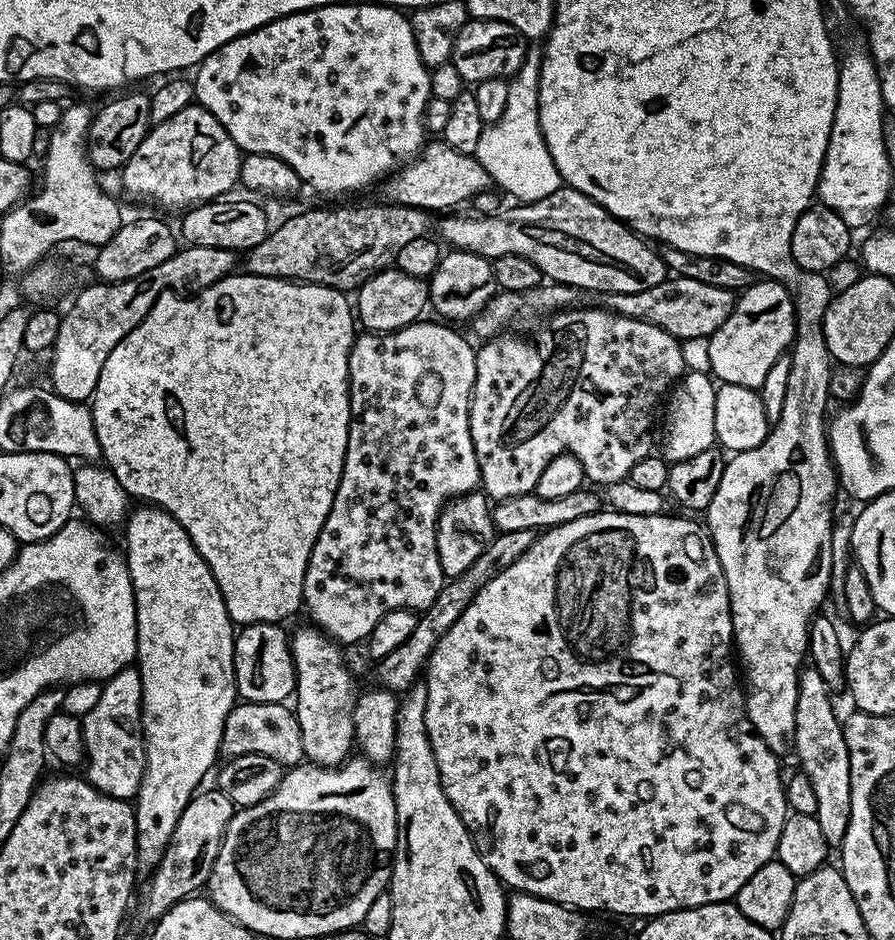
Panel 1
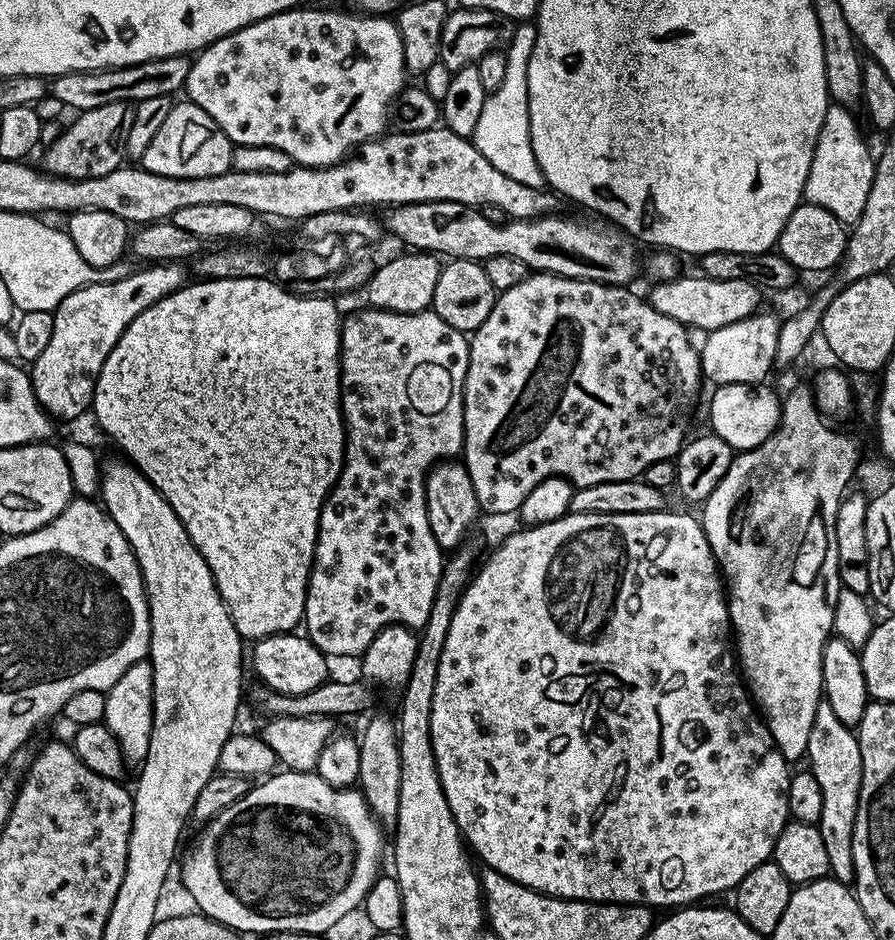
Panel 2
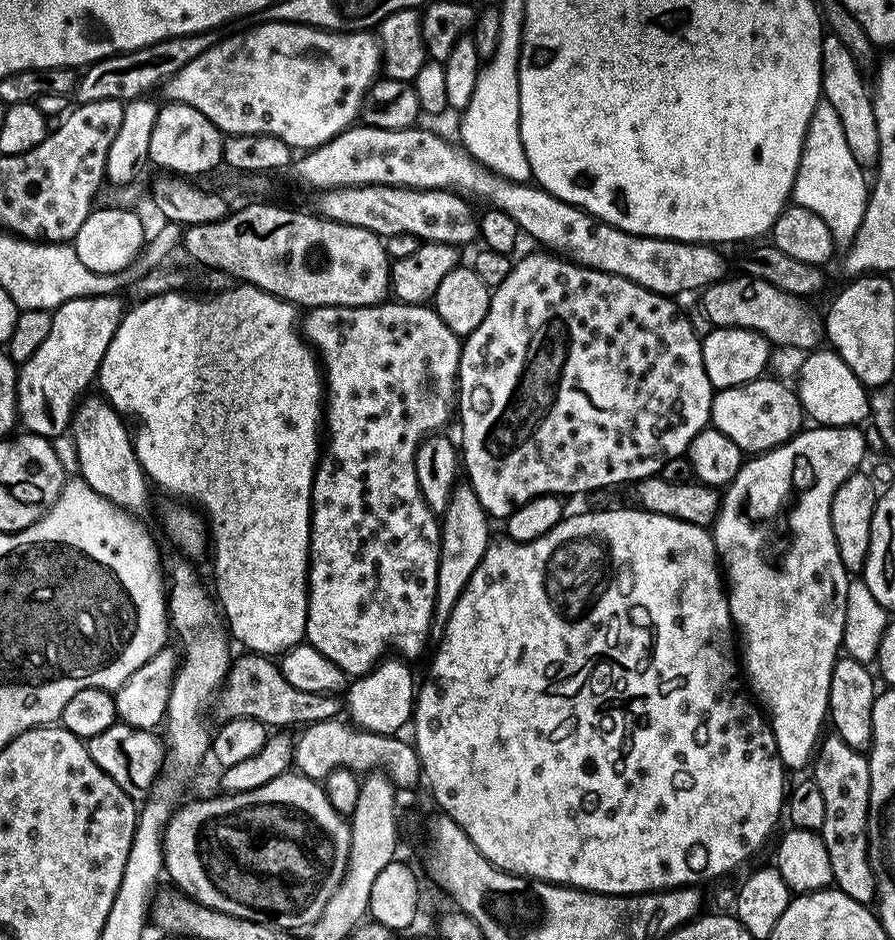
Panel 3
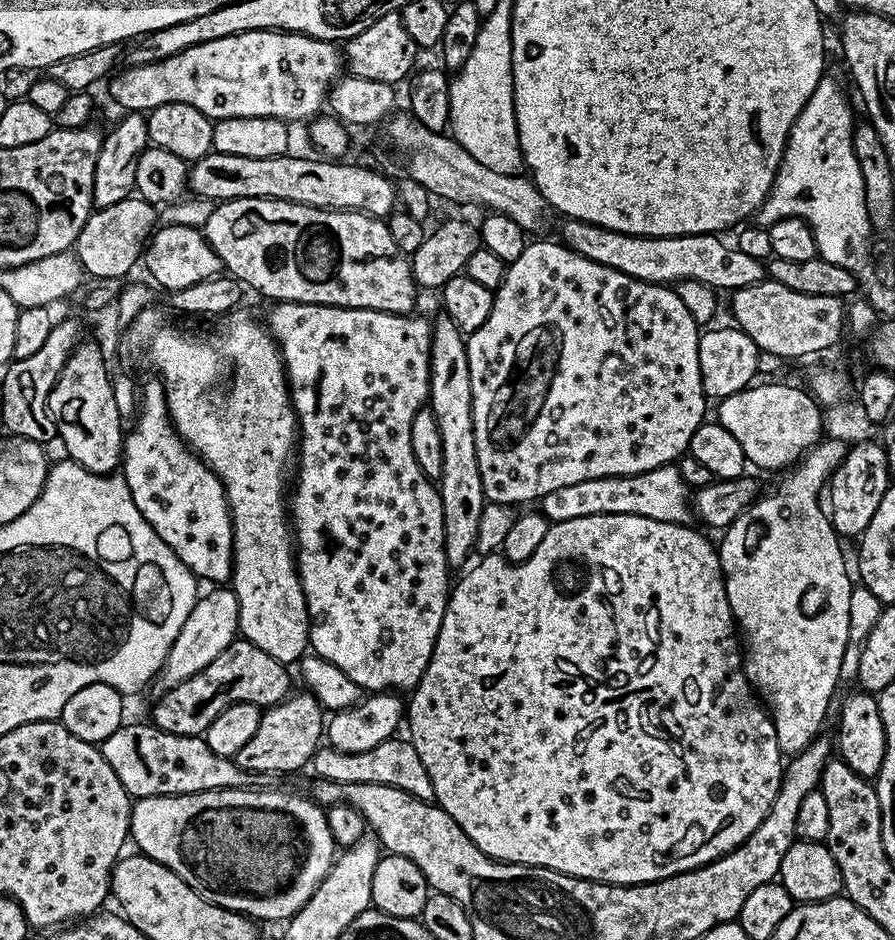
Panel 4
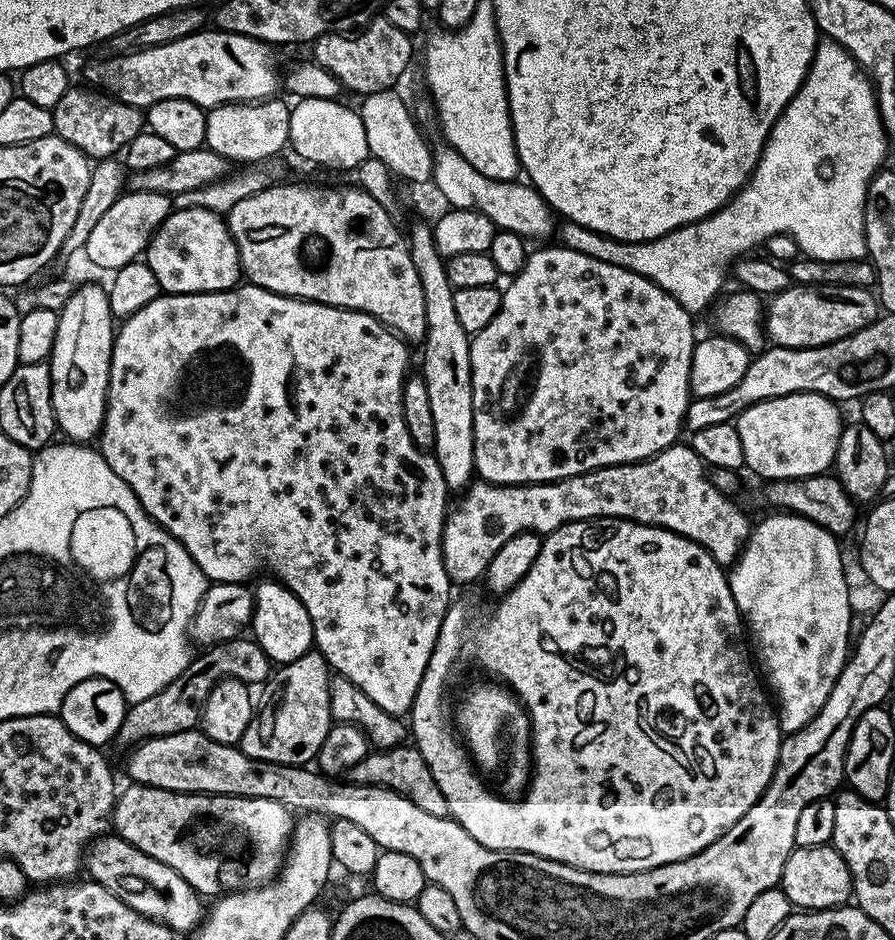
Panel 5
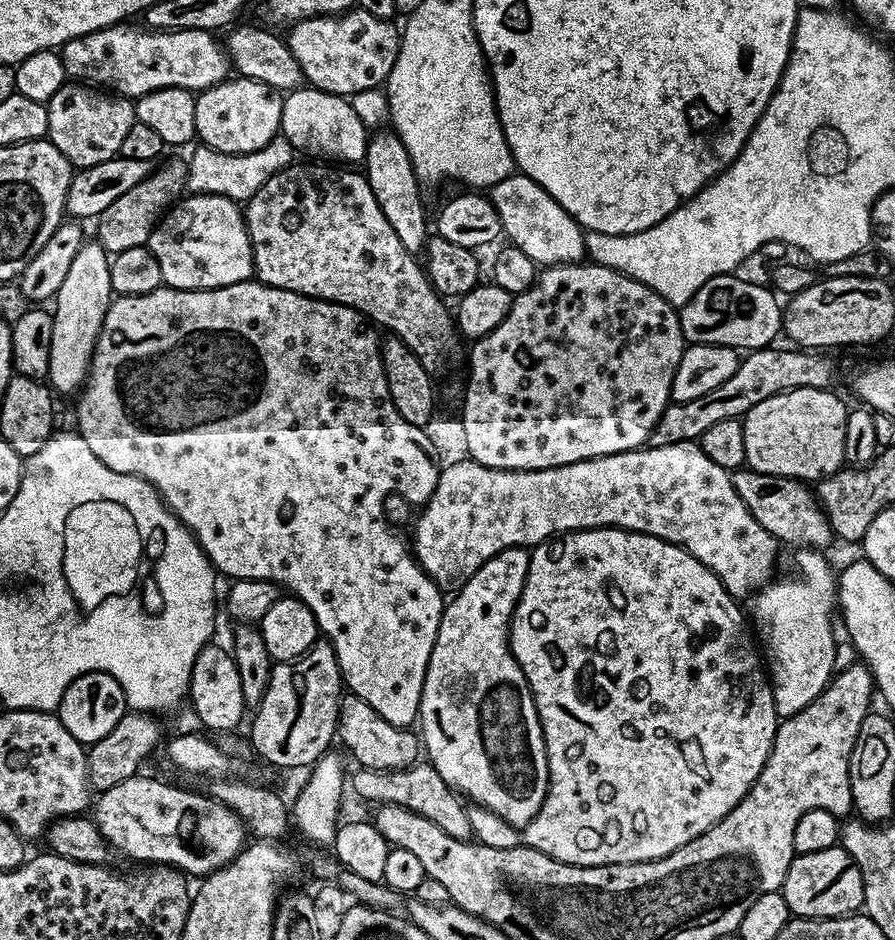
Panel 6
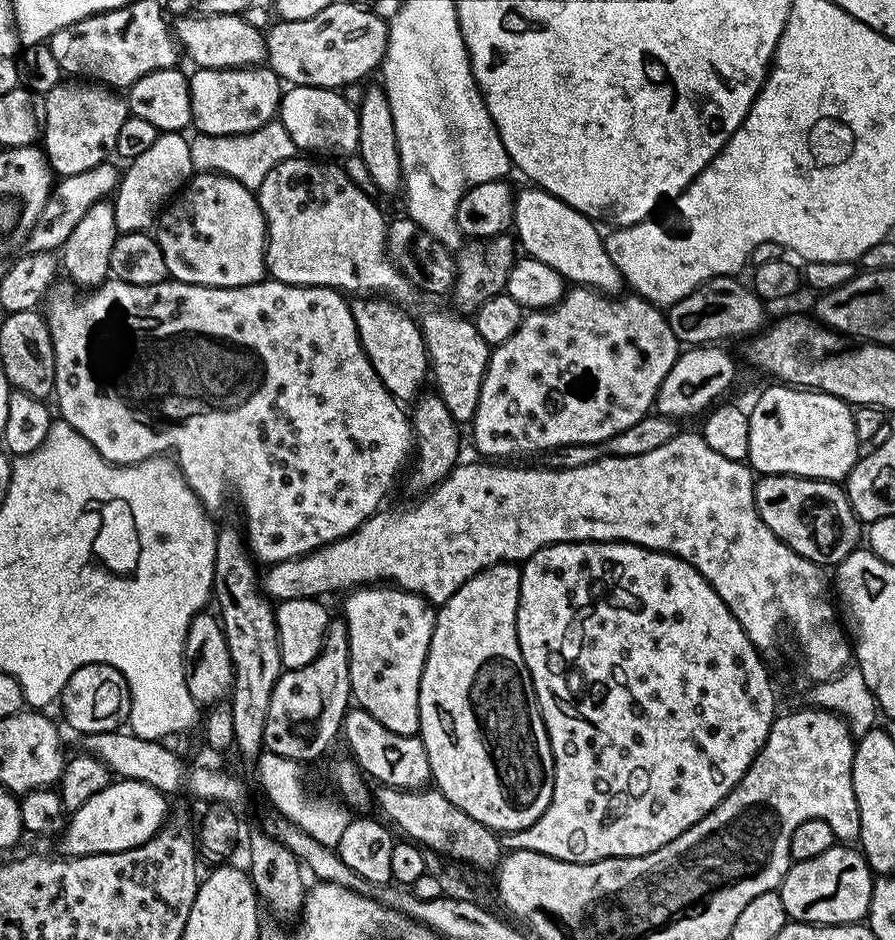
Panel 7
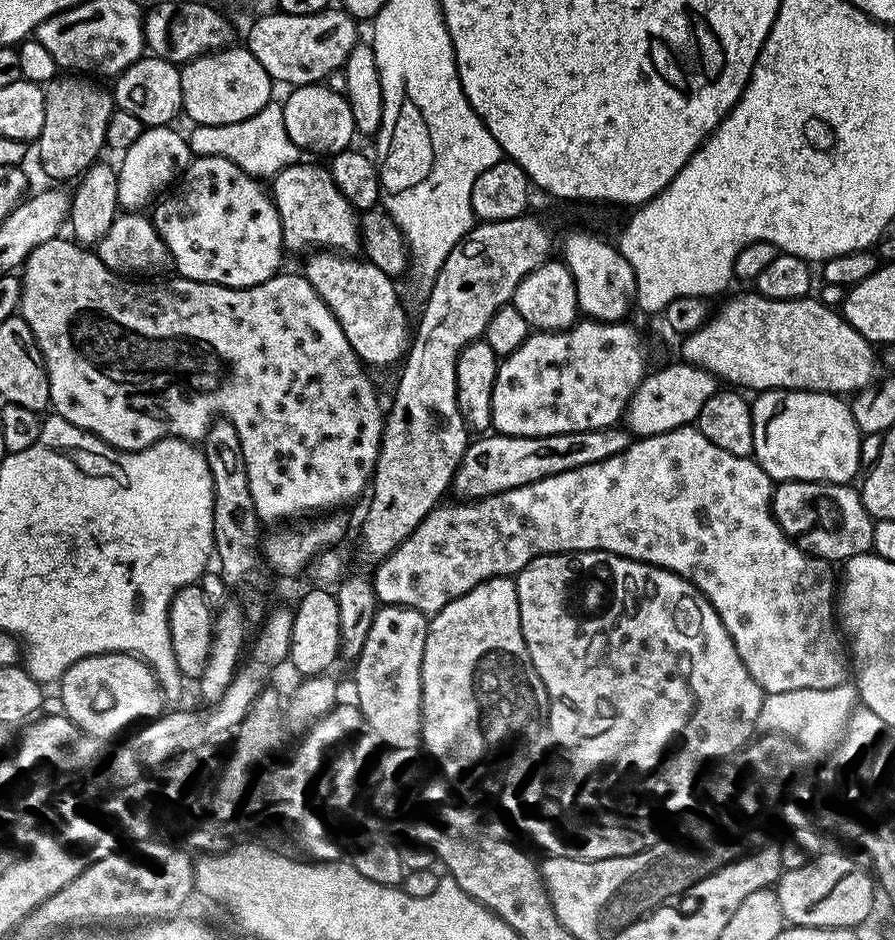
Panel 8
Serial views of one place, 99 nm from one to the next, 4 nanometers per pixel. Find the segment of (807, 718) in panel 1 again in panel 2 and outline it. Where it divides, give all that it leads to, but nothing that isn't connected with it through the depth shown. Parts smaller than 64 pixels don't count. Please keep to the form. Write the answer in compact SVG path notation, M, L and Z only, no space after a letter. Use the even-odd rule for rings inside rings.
M822 702L816 711L814 726L810 726L810 742L806 753L810 770L822 786L822 818L819 822L822 842L830 857L828 867L831 879L851 885L854 880L854 854L852 831L858 814L858 798L862 786L862 750L857 733L849 725L838 722L834 710Z

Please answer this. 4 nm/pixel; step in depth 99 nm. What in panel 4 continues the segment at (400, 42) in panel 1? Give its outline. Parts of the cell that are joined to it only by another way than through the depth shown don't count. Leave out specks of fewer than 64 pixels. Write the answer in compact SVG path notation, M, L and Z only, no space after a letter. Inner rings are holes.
M254 30L246 34L230 34L230 38L214 38L214 42L190 46L190 50L182 50L182 54L155 60L152 64L133 64L125 69L125 72L117 71L107 84L109 94L128 112L147 114L158 106L185 104L194 106L194 110L213 122L226 118L278 118L285 122L308 122L323 109L320 107L325 107L328 89L341 75L342 52L331 40L293 32Z

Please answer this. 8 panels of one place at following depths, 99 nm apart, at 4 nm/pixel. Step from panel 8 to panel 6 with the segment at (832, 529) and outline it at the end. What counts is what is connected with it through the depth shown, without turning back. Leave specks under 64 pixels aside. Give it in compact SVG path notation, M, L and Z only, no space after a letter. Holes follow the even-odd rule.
M749 468L735 469L731 482L750 514L779 543L806 550L826 550L833 544L834 533L829 520L821 511L813 491L805 483L789 476L766 475Z

